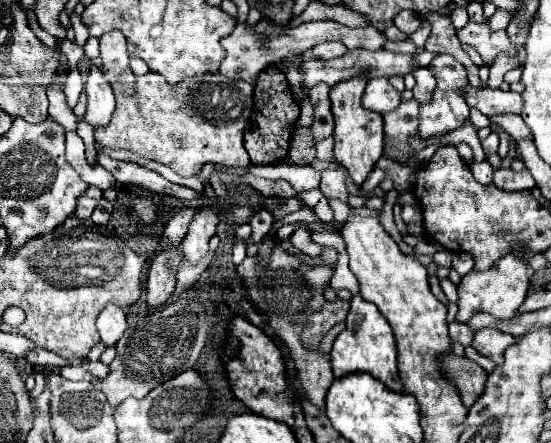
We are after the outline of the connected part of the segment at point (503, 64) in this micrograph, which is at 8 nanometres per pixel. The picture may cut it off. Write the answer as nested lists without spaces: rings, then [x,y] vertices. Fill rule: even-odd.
[[[499,55],[499,59],[495,59],[495,63],[491,65],[489,85],[491,85],[493,89],[497,89],[497,87],[501,85],[501,81],[503,81],[503,75],[505,75],[507,71],[511,71],[511,69],[517,69],[517,67],[521,67],[519,55],[517,55],[517,57],[511,57],[511,59],[507,59],[507,55]]]

